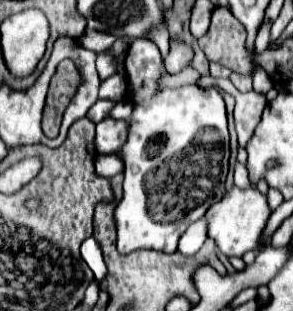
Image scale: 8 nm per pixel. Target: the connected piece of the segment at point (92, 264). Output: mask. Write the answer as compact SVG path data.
M88 237L86 241L82 241L80 245L80 255L84 259L84 263L92 269L94 277L98 281L102 281L106 277L106 263L102 259L102 249L98 245L98 241L94 241L94 237Z

